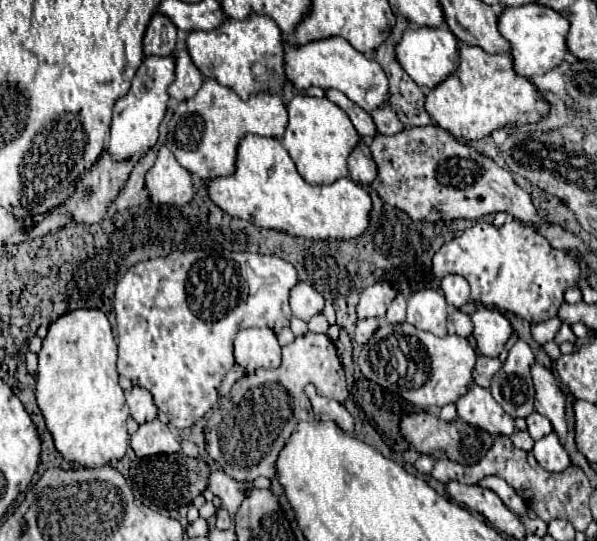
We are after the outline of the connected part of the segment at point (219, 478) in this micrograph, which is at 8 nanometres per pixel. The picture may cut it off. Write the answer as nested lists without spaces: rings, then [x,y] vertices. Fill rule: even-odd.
[[[213,471],[211,477],[209,477],[209,489],[213,491],[213,495],[221,497],[223,501],[223,507],[231,513],[231,517],[235,515],[237,507],[241,505],[243,501],[243,495],[247,489],[257,489],[257,487],[269,487],[269,479],[265,477],[259,477],[255,479],[253,483],[239,483],[239,481],[233,481],[229,475],[225,475],[223,471]]]

